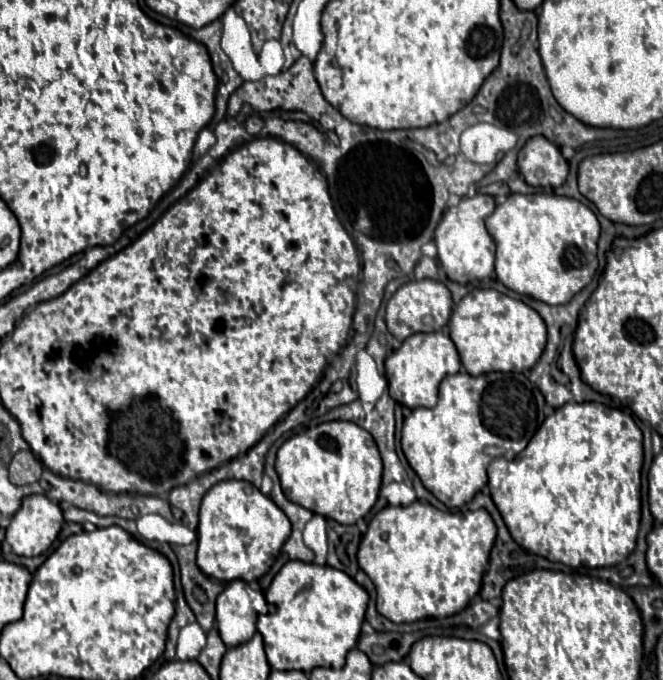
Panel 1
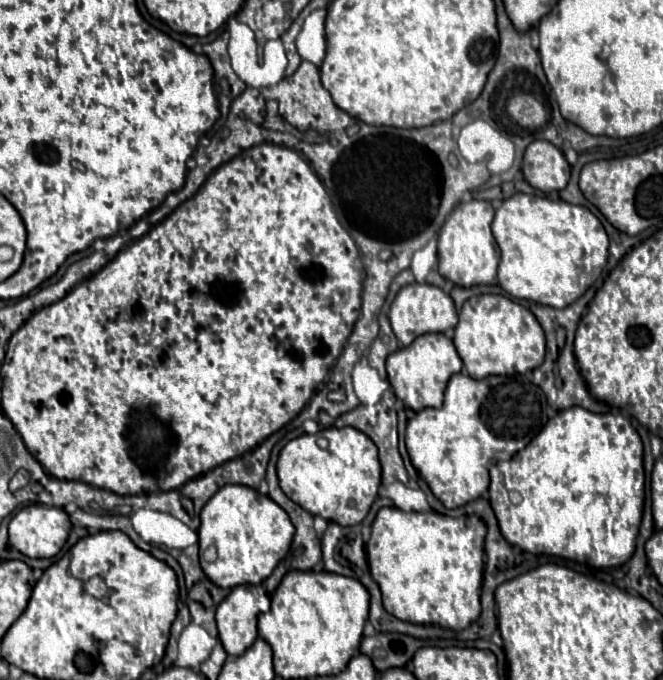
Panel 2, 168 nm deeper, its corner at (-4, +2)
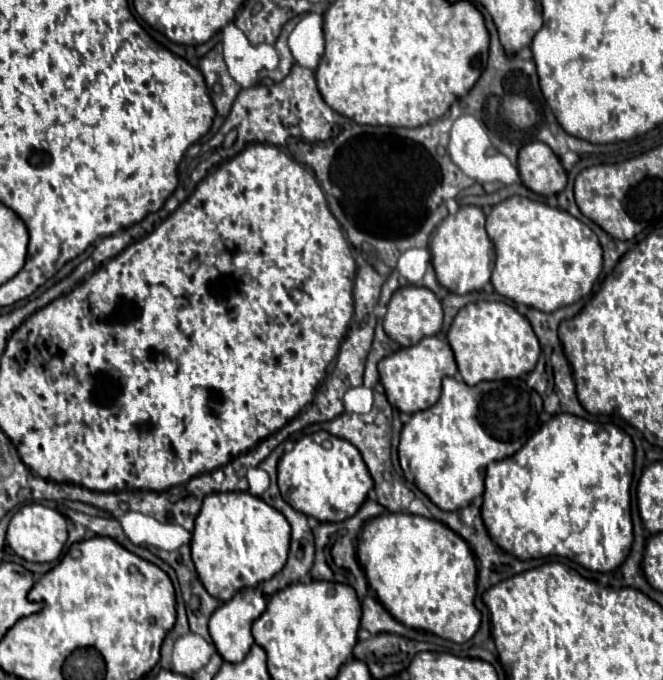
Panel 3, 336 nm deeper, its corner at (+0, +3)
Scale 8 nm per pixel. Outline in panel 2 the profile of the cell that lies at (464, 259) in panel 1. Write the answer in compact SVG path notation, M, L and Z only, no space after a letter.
M471 200L455 206L455 210L449 214L439 232L439 274L443 278L463 288L491 284L495 280L499 252L495 248L495 238L491 234L493 214L493 204L485 200Z

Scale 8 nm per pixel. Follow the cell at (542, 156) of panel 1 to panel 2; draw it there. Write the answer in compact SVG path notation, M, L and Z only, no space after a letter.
M535 140L525 150L521 170L525 180L533 188L541 192L551 192L563 190L567 186L571 166L557 146L547 140Z

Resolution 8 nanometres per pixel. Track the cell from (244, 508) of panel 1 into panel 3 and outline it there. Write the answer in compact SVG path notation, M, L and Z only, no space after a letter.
M247 491L211 493L205 497L195 519L191 553L201 583L213 597L227 601L243 587L255 587L271 579L287 561L291 527L285 517L261 497Z

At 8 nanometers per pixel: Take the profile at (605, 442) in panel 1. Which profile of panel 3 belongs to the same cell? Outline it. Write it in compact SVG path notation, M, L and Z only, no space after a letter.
M571 413L553 415L513 457L493 461L485 477L481 515L493 541L519 559L547 555L567 557L591 571L613 571L633 545L631 479L633 441L615 423L593 423Z

